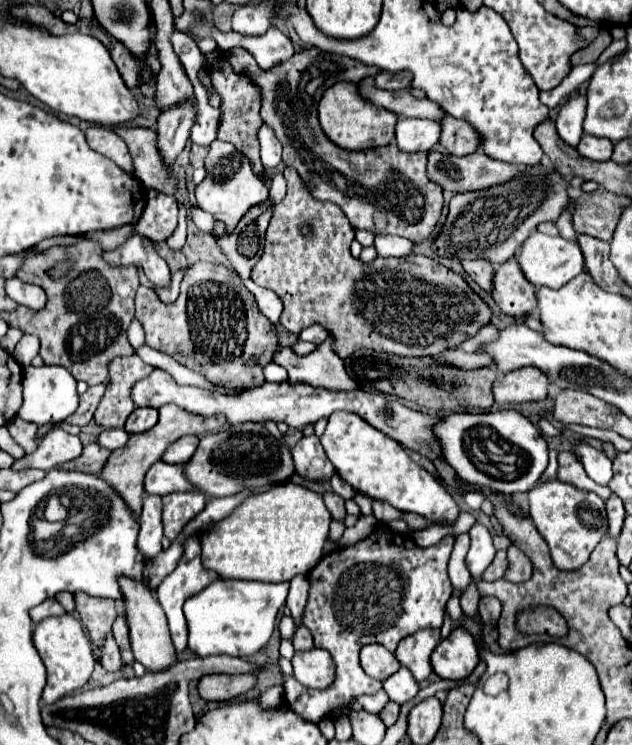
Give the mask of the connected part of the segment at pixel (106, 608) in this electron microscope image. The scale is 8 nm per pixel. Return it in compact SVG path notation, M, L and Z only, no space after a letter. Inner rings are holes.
M77 592L75 604L77 604L77 612L81 616L83 626L91 634L93 652L99 654L101 642L117 618L115 602L111 602L111 598L95 598L95 596L87 596L83 592Z

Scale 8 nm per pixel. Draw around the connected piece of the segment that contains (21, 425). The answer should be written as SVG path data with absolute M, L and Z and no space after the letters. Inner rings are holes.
M13 418L13 420L7 424L7 428L9 428L11 438L13 438L19 446L23 446L27 454L37 448L37 430L39 430L37 424L27 422L27 420L23 420L23 418Z

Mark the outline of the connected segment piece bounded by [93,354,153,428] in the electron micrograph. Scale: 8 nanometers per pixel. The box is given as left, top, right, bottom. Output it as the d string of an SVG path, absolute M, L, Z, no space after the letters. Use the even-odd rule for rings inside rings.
M137 354L117 357L111 362L110 383L94 413L94 421L103 428L123 428L127 416L135 410L131 400L131 386L149 376L153 366L145 364Z

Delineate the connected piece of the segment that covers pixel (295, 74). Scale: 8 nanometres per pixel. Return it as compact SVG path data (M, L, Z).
M243 48L227 50L235 72L247 70L255 78L263 94L261 118L273 128L283 144L283 164L299 172L315 200L329 200L341 206L355 230L369 230L373 234L403 236L413 242L423 242L431 236L443 210L443 188L427 178L427 154L403 154L395 144L365 150L361 154L337 148L319 128L317 104L323 92L343 80L359 82L361 78L381 72L377 66L363 64L353 58L325 52L321 48L307 48L295 52L287 62L271 70L259 70L255 58Z

